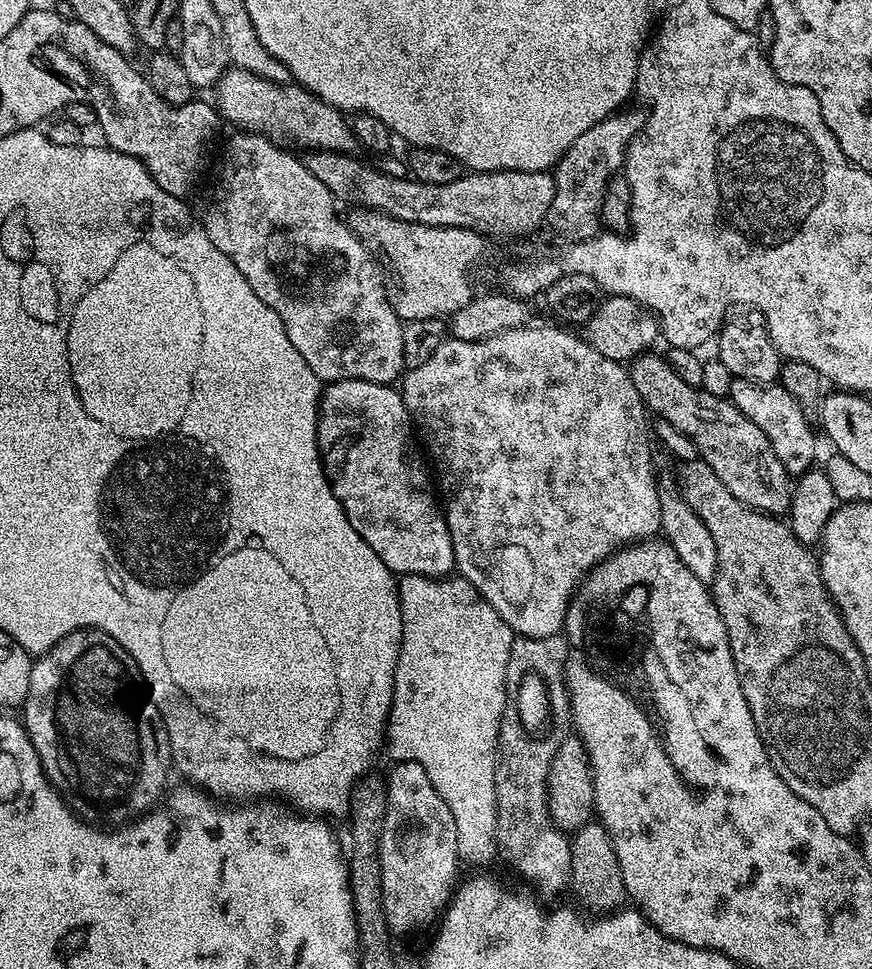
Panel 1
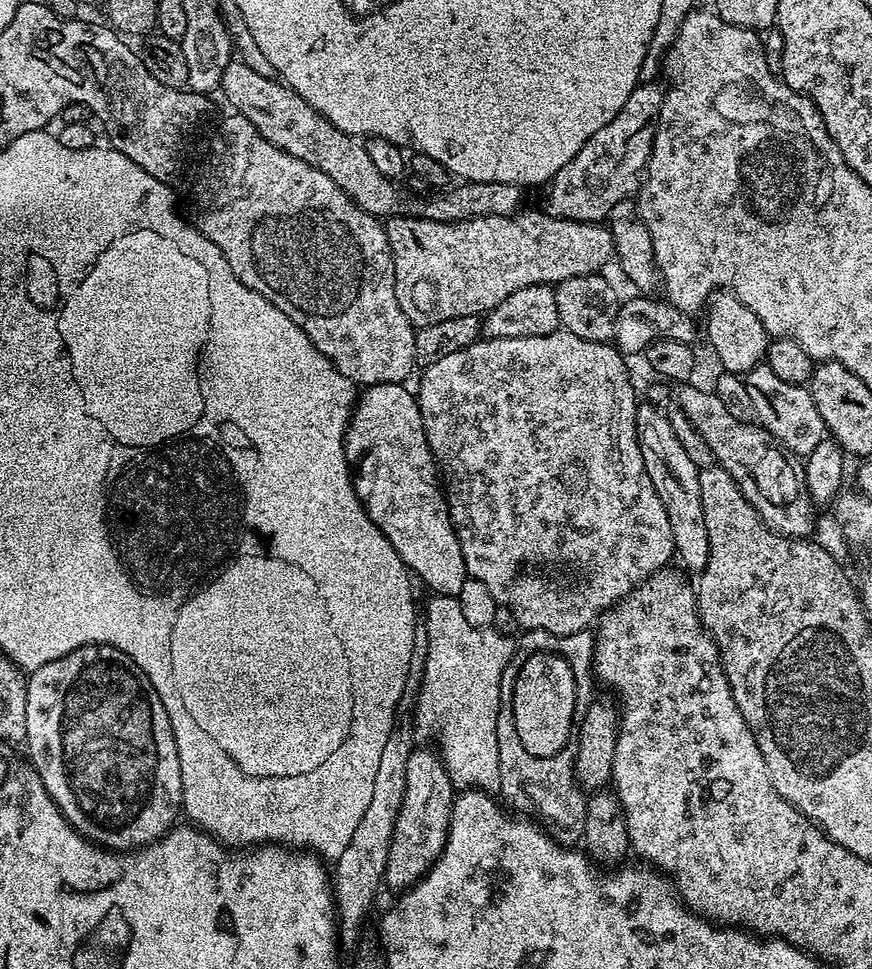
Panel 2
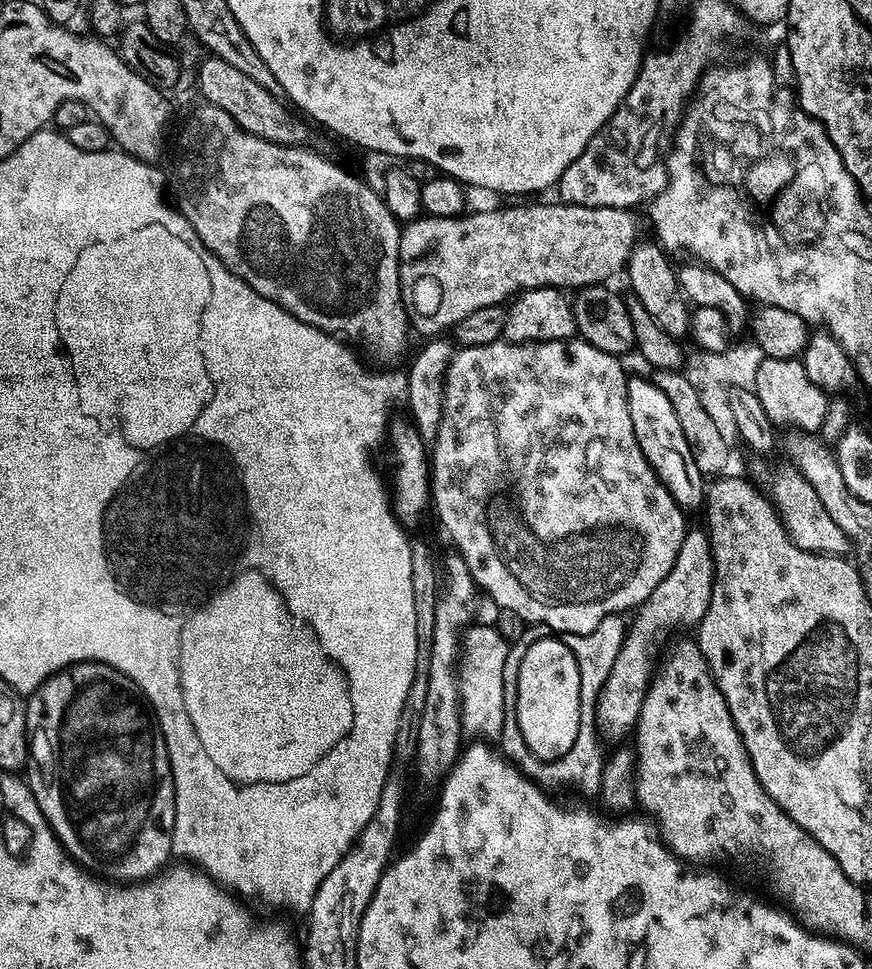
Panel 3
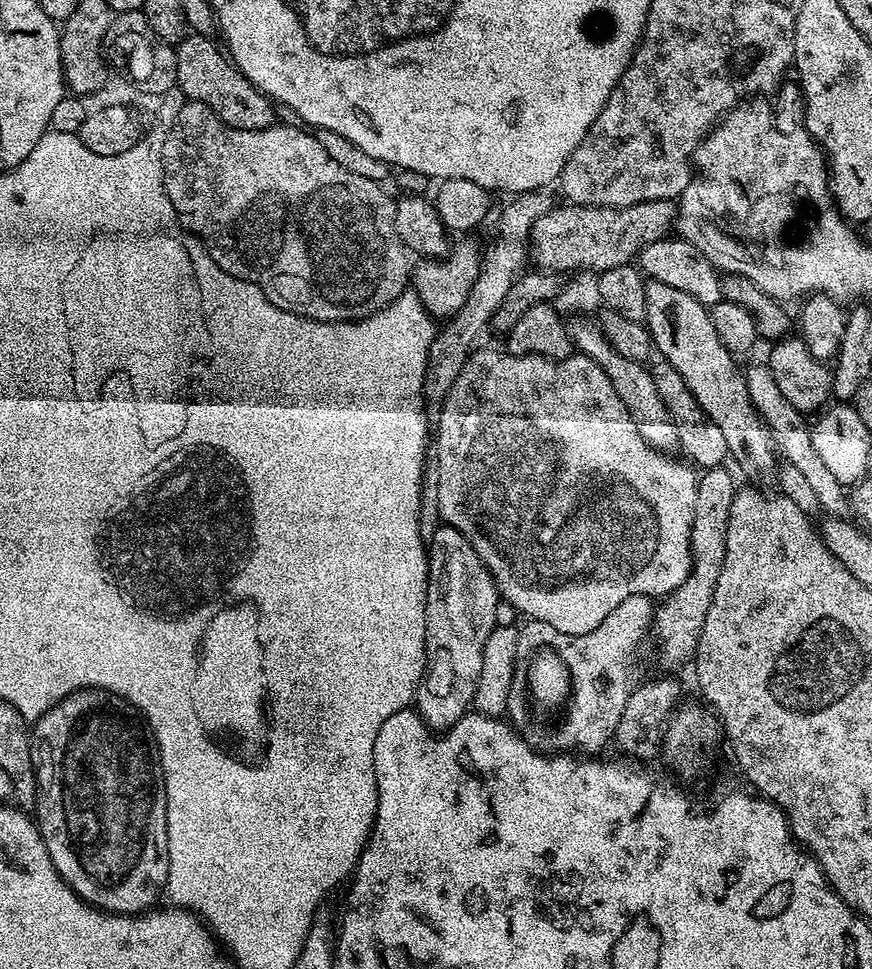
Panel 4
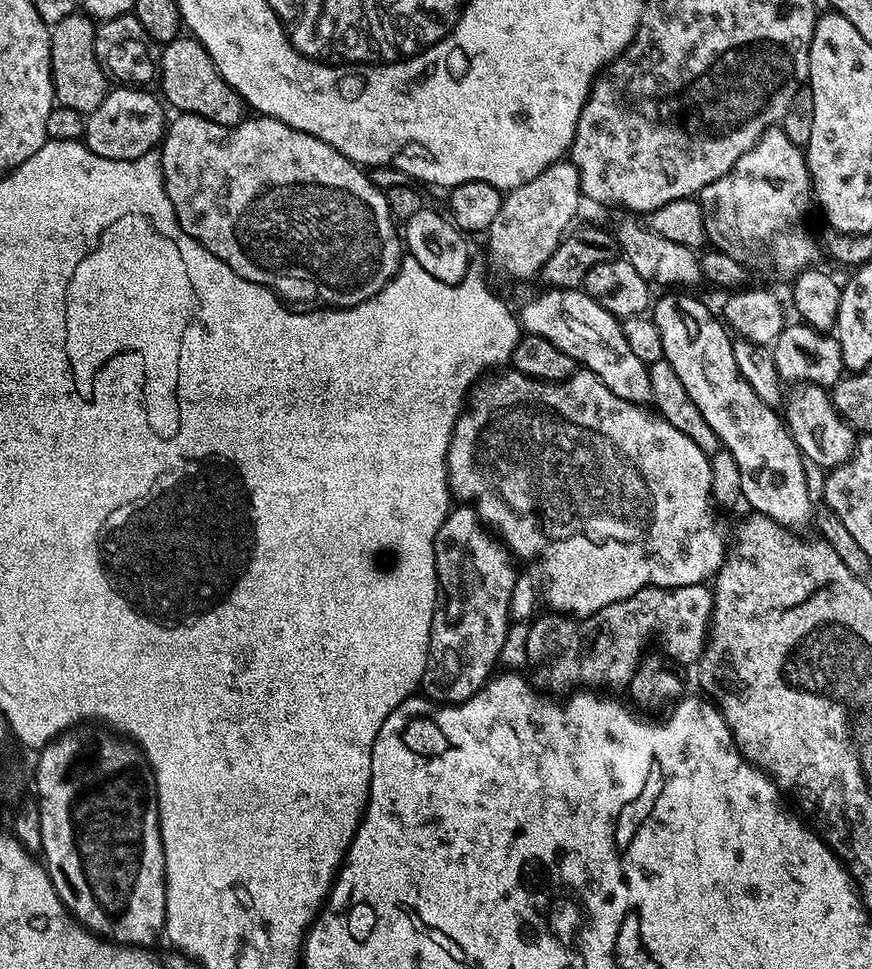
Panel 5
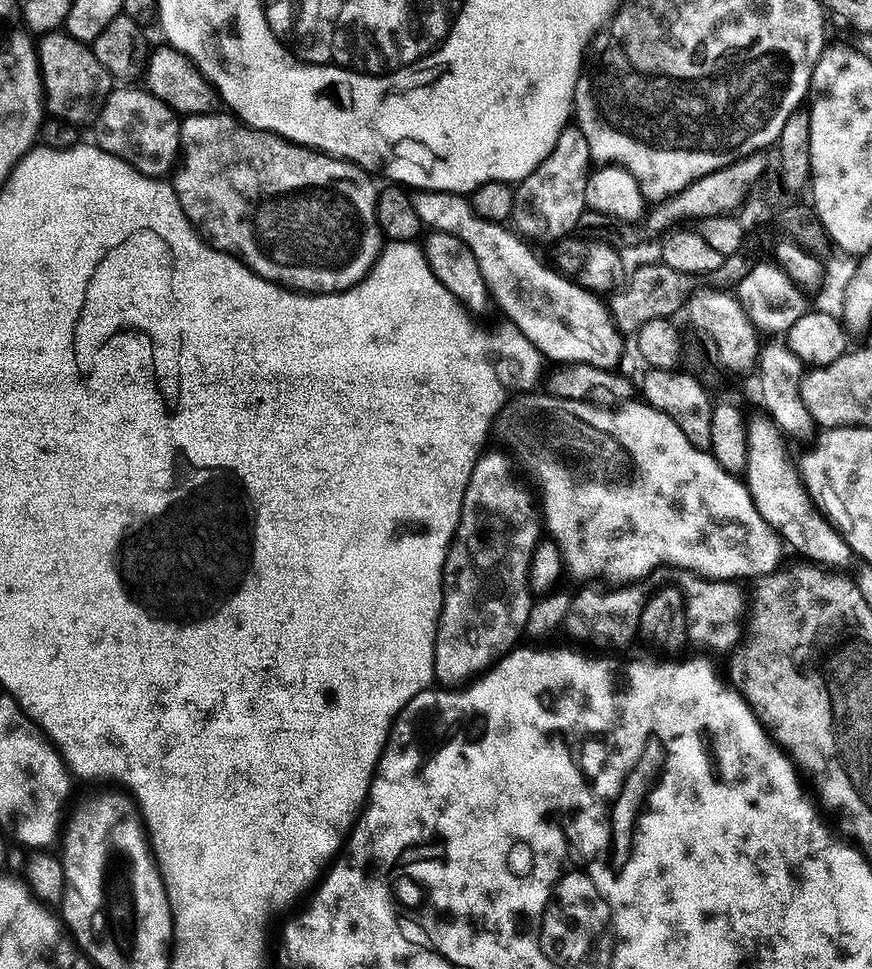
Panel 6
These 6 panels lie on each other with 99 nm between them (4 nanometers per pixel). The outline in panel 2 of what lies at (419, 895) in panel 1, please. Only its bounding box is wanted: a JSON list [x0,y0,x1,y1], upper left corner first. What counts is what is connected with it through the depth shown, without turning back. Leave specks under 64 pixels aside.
[383,746,454,890]

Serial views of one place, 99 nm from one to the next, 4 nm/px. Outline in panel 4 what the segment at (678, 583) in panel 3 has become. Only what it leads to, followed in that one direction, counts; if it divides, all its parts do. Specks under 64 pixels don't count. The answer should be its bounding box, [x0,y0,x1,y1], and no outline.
[652,466,738,672]

